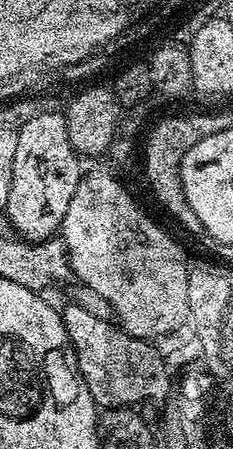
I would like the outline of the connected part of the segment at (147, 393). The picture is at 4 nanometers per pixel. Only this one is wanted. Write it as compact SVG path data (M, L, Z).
M71 303L65 306L62 316L68 341L76 353L76 367L97 406L140 407L143 401L167 395L168 369L159 351L152 346L155 344L133 337L112 321L97 319L90 311L82 311L82 307Z

